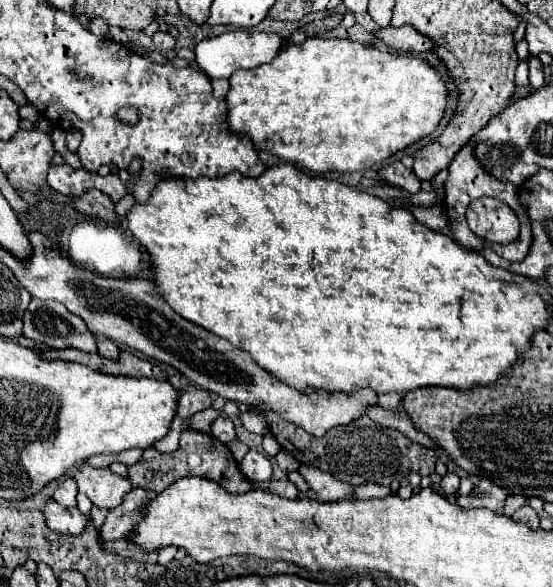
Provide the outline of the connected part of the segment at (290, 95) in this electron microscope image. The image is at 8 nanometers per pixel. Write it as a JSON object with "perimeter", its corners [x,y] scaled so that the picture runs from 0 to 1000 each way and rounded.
{"perimeter":[[[555,65],[548,75],[515,75],[494,106],[454,119],[429,119],[407,164],[410,215],[447,232],[461,249],[494,239],[494,262],[566,296],[649,293],[776,232],[805,187],[808,150],[797,129],[761,99],[689,89],[678,78],[617,65]]]}

